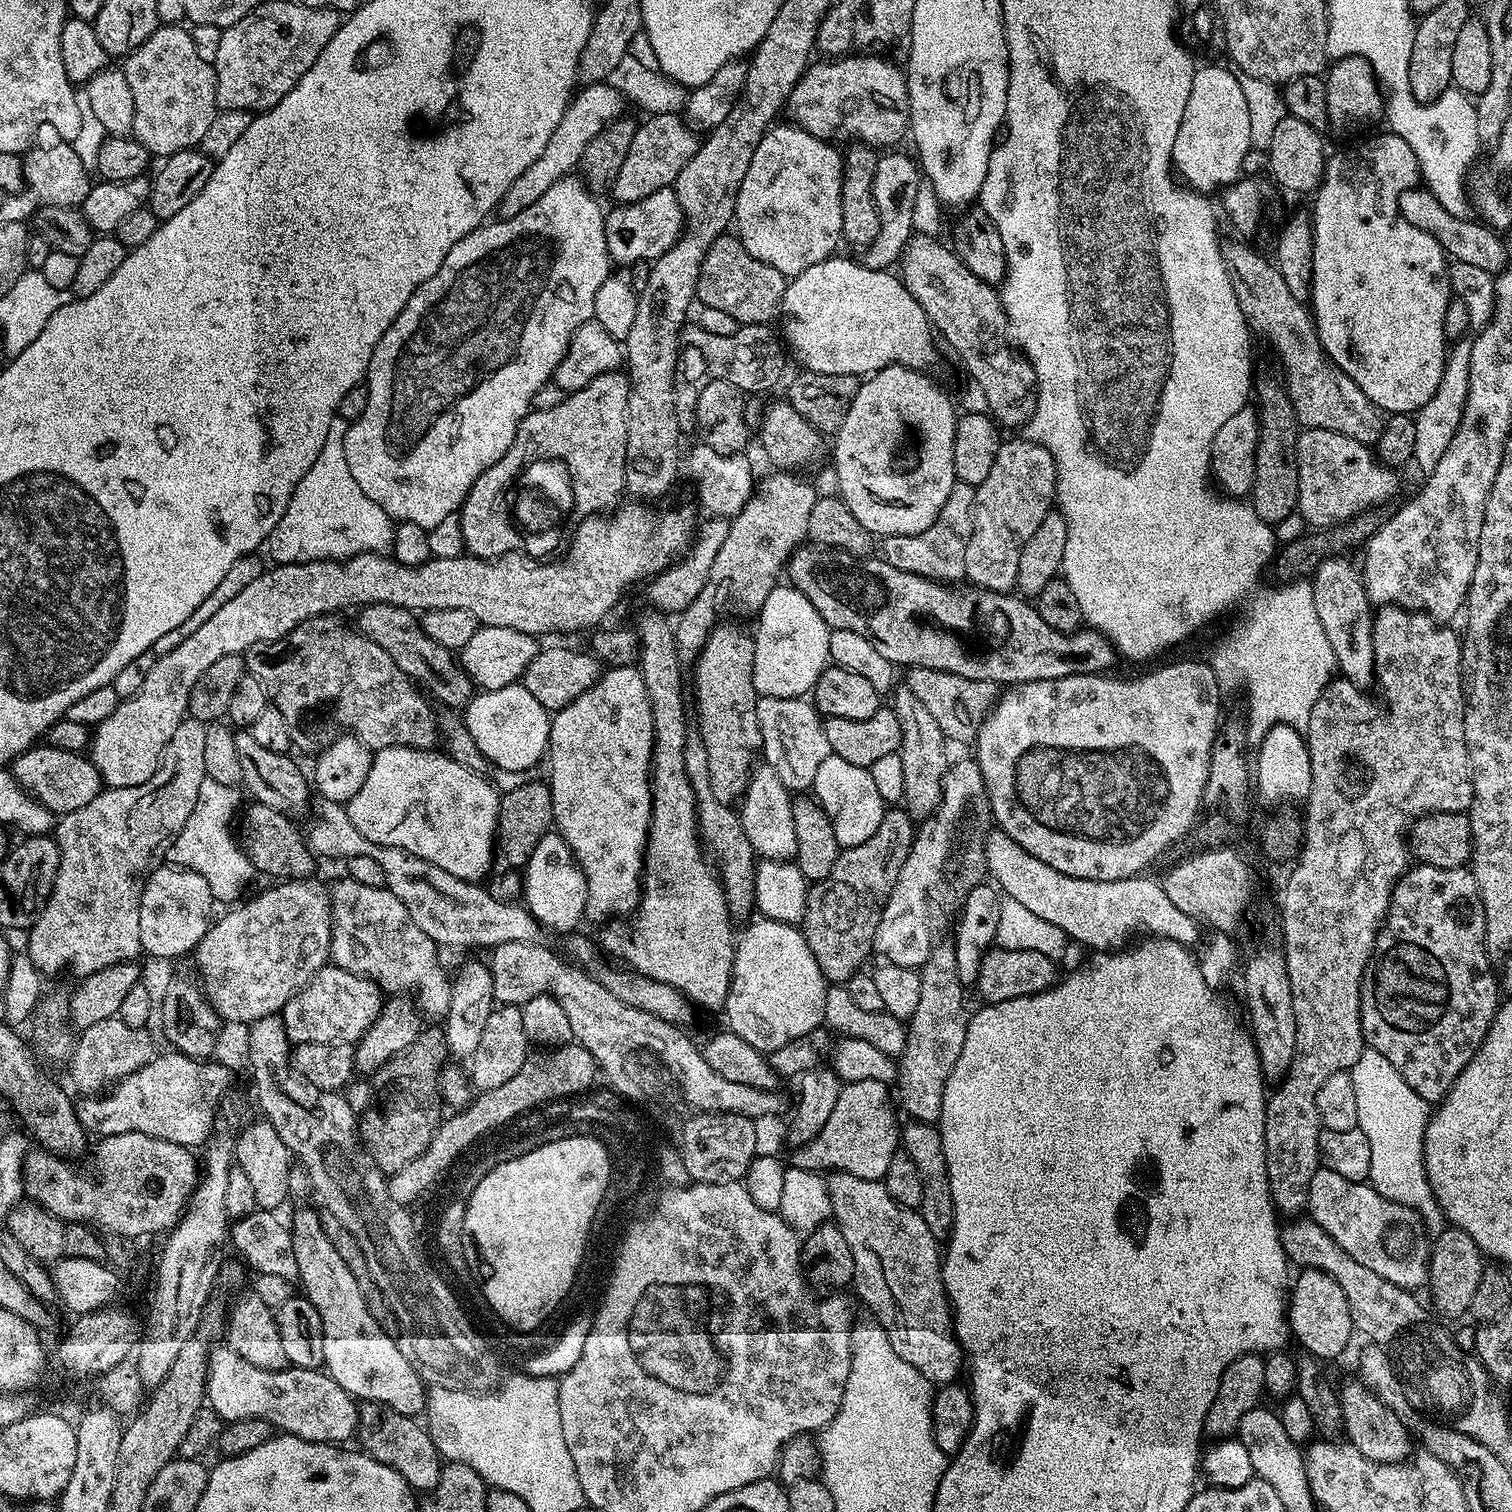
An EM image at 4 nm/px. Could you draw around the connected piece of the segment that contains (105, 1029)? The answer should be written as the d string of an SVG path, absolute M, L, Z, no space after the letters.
M121 1018L94 1022L94 1026L83 1029L67 1061L73 1086L80 1091L80 1094L100 1094L111 1088L117 1080L134 1074L134 1070L149 1064L154 1049L152 1049L152 1036L148 1031L147 1027L131 1028Z

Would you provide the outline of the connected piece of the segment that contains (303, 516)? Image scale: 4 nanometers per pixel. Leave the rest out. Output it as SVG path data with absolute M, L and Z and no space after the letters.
M336 415L330 422L330 434L326 434L326 442L322 442L322 450L318 458L314 458L314 466L306 470L302 482L294 490L278 526L268 535L266 549L268 548L267 559L273 565L278 564L305 564L311 560L343 560L347 561L352 556L364 552L377 552L384 554L392 547L392 534L394 521L391 520L378 506L378 502L370 502L366 494L354 482L354 474L350 474L350 466L346 466L346 450L344 439L349 421Z

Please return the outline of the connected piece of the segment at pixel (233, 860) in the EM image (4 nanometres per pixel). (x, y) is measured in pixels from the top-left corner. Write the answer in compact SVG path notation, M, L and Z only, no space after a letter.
M205 778L198 790L198 802L194 802L194 810L190 810L190 818L186 818L182 830L168 845L167 859L177 868L189 868L194 870L194 874L202 874L216 902L237 901L244 890L244 884L250 883L254 877L250 858L234 835L232 815L236 807L237 812L241 807L238 793L236 788L222 786L222 782Z

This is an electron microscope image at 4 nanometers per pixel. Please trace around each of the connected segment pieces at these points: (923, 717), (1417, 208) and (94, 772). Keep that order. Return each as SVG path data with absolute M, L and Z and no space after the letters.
M906 686L897 687L892 698L890 707L898 714L898 722L902 726L899 754L905 778L903 799L906 801L908 815L923 822L935 812L942 798L944 775L947 774L950 767L948 752L944 749L946 738L942 734L942 726L934 722L934 718L926 711L926 706L922 706L921 700L914 698L914 694Z
M1417 186L1410 191L1403 191L1399 195L1400 216L1406 218L1412 226L1420 230L1426 230L1436 241L1443 246L1445 253L1454 262L1466 262L1467 265L1479 266L1487 273L1497 276L1510 263L1508 250L1495 229L1486 224L1471 219L1454 216L1447 213L1439 206L1427 188Z
M47 742L27 748L21 756L12 761L10 771L29 796L42 802L42 806L46 806L57 817L70 814L74 810L82 810L86 802L94 802L94 798L102 791L98 770L87 755L58 750L50 747Z

